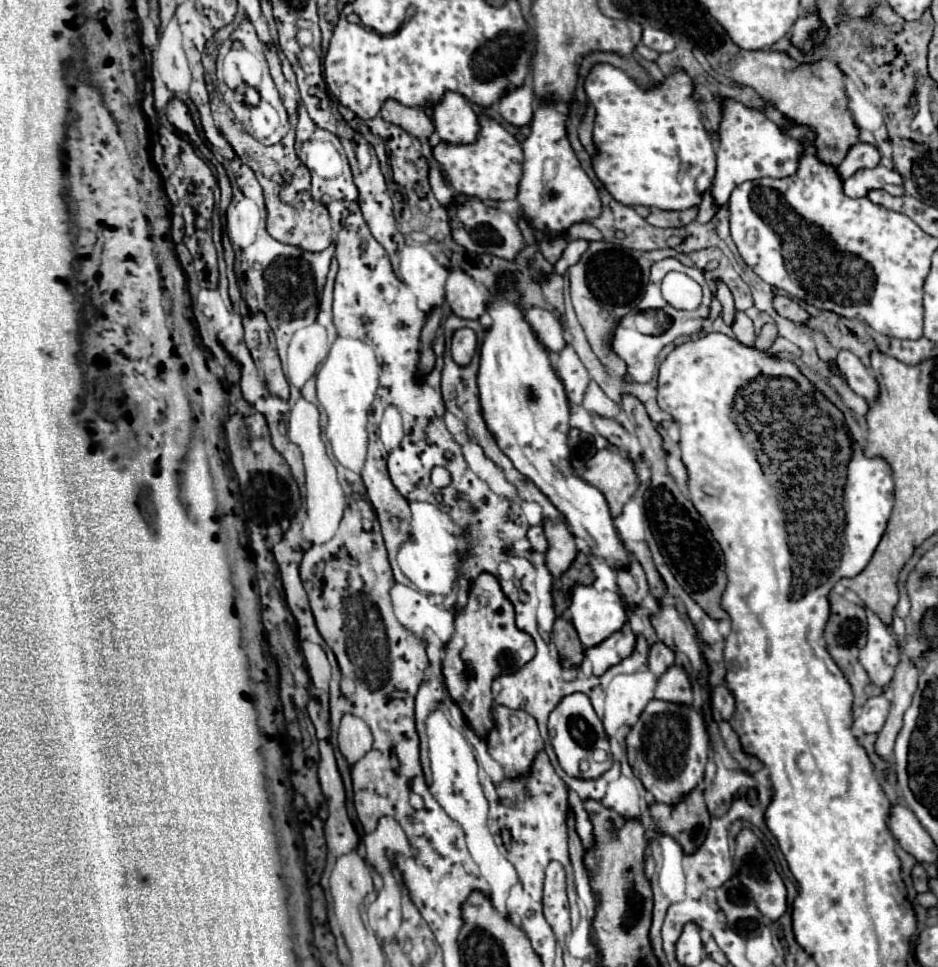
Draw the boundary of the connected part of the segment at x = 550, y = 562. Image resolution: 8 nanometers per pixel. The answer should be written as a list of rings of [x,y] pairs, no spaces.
[[[546,520],[544,532],[548,538],[548,552],[546,552],[546,566],[552,572],[552,576],[560,576],[566,572],[576,558],[576,542],[570,534],[564,520]]]

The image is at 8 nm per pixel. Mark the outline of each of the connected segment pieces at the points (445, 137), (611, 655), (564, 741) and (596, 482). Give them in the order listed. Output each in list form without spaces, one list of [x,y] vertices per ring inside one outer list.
[[[448,90],[440,102],[430,108],[435,127],[429,139],[431,147],[440,142],[474,142],[474,138],[478,138],[476,112],[462,94]]]
[[[626,622],[622,630],[614,632],[602,644],[598,644],[594,648],[588,648],[586,658],[592,662],[594,674],[602,676],[610,666],[628,658],[634,652],[634,646],[636,646],[636,634],[632,632],[630,622]]]
[[[570,694],[562,698],[560,704],[550,714],[548,732],[550,732],[550,744],[554,746],[558,762],[568,776],[594,780],[594,778],[600,778],[606,770],[610,770],[612,756],[610,756],[608,734],[586,694]]]
[[[616,448],[598,450],[588,462],[582,478],[592,486],[598,486],[602,494],[606,494],[606,502],[614,518],[622,512],[624,504],[638,488],[636,464],[632,458],[624,456]]]

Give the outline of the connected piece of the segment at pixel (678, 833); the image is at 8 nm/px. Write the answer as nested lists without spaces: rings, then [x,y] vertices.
[[[694,788],[680,802],[668,808],[668,804],[654,802],[650,804],[650,814],[658,828],[674,836],[684,852],[694,852],[706,838],[710,826],[710,814],[704,804],[700,788]]]

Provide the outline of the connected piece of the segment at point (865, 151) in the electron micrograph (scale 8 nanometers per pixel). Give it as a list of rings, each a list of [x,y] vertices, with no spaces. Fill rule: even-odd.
[[[856,142],[856,144],[848,150],[848,154],[846,154],[844,162],[840,164],[838,172],[840,172],[842,178],[846,180],[846,178],[850,178],[850,174],[854,174],[856,170],[860,170],[860,168],[870,168],[870,166],[878,166],[878,162],[880,162],[880,152],[878,152],[878,148],[876,148],[874,144]]]

